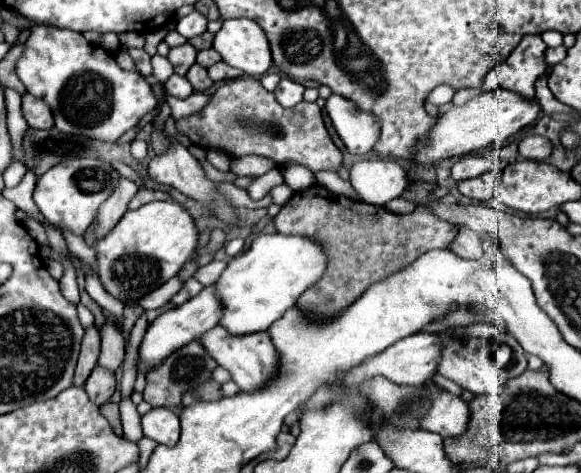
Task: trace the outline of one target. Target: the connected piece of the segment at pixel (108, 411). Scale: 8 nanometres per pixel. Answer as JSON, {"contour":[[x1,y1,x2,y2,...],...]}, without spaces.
{"contour":[[107,402,107,404,103,404,99,410,101,410,101,414,109,420,111,428,115,430,115,434,117,434,117,436,123,436,121,420,119,420,119,406,117,406,117,404,113,404,113,402]]}

